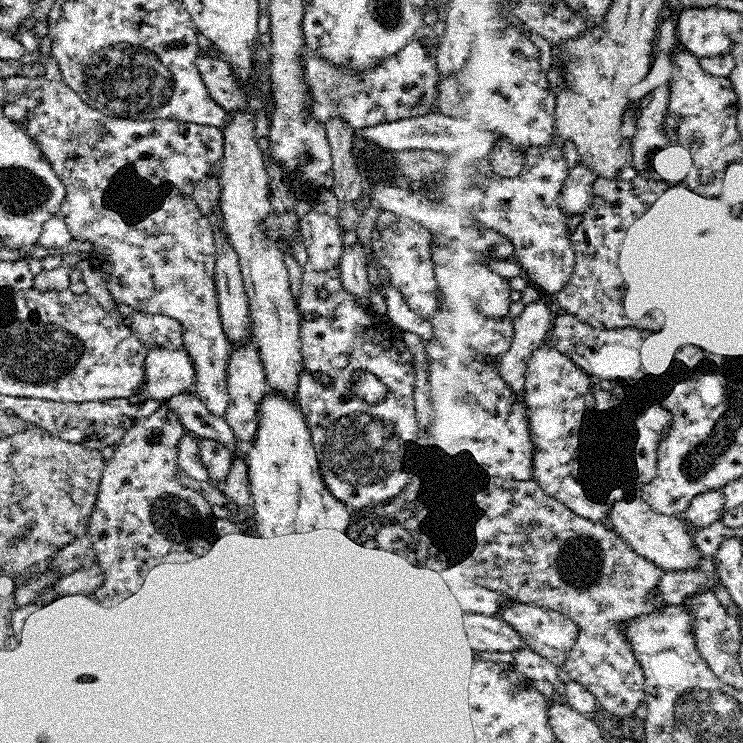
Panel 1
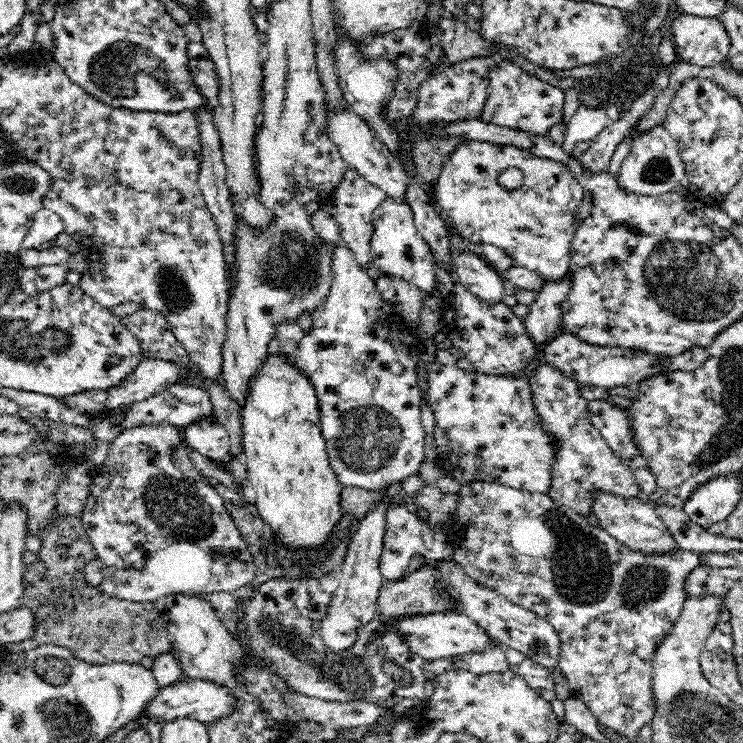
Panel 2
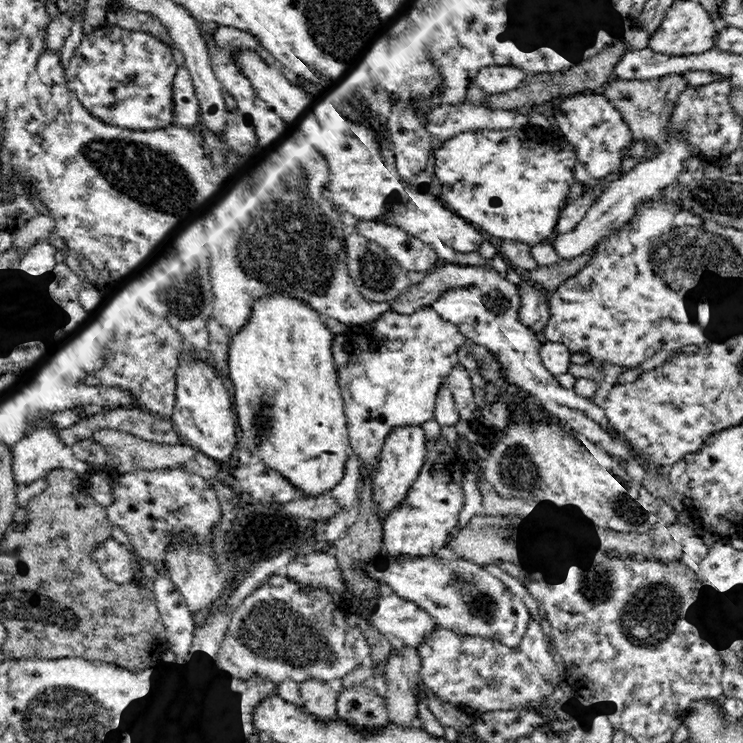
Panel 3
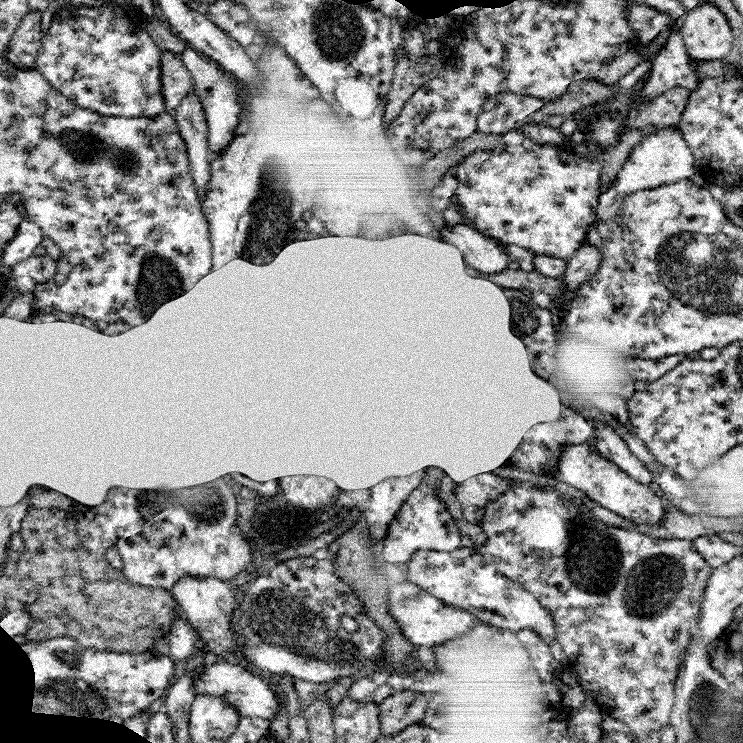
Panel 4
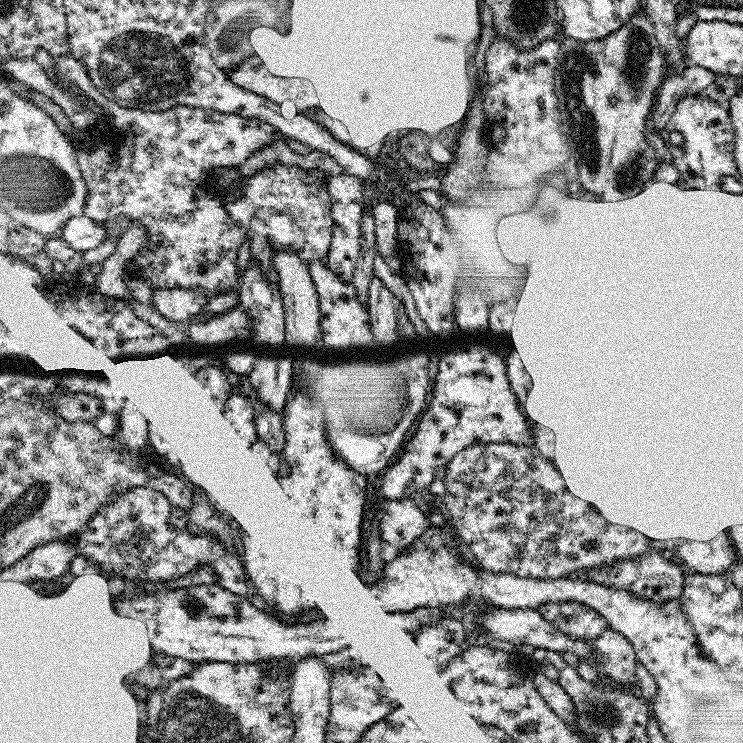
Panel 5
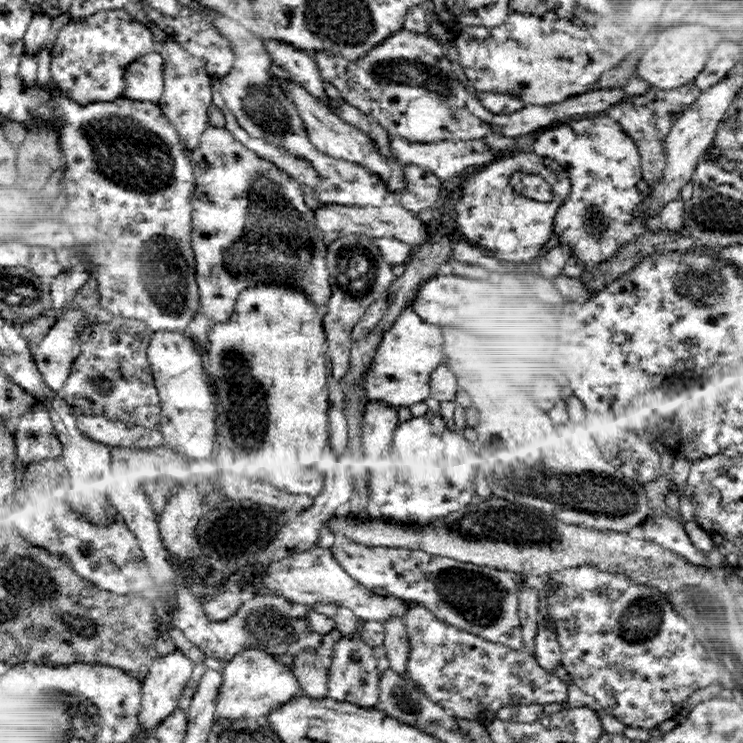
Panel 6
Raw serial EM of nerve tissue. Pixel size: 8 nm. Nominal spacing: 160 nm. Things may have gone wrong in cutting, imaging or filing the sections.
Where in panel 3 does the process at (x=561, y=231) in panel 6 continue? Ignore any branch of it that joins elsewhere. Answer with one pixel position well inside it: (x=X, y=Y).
(x=592, y=124)

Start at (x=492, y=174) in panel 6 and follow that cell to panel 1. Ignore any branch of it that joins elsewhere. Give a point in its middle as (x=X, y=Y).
(x=526, y=208)

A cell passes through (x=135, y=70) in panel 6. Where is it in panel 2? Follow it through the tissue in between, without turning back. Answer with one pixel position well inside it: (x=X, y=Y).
(x=205, y=71)

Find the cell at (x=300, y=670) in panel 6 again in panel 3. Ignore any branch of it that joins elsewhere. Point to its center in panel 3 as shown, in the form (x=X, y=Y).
(x=319, y=698)

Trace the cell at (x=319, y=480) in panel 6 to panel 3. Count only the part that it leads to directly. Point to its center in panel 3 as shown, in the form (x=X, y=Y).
(x=257, y=480)

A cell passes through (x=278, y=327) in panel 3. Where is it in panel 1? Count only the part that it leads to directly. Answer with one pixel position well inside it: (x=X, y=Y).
(x=303, y=526)

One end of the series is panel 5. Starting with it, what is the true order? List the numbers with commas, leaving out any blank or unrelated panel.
5, 1, 2, 4, 3, 6

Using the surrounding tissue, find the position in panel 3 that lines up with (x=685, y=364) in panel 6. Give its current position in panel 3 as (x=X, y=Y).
(x=686, y=342)

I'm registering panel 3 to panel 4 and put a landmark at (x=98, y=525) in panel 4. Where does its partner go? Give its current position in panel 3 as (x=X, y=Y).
(x=115, y=509)

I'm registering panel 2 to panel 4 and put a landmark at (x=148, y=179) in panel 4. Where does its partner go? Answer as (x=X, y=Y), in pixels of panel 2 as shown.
(x=160, y=168)

